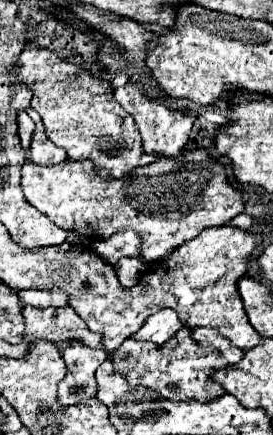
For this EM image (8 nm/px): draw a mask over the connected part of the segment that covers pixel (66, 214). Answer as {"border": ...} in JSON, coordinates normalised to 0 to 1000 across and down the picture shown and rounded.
{"border":[[[70,255],[62,292],[70,292],[62,306],[70,306],[77,338],[99,352],[99,375],[84,379],[84,402],[77,402],[77,434],[99,453],[99,462],[128,480],[165,490],[223,526],[275,531],[319,549],[392,549],[436,526],[458,526],[458,522],[495,526],[516,540],[516,591],[531,600],[582,600],[619,572],[641,572],[641,568],[670,563],[678,554],[714,549],[758,522],[832,517],[853,499],[868,499],[897,480],[883,439],[868,439],[832,416],[824,379],[802,375],[795,366],[780,366],[751,343],[670,347],[641,361],[582,361],[568,375],[553,375],[538,384],[487,389],[480,398],[465,398],[465,407],[377,411],[348,393],[341,370],[245,366],[223,379],[179,379],[179,384],[128,379],[106,356],[106,333],[114,333],[114,315],[128,301],[128,283],[92,255]]]}

